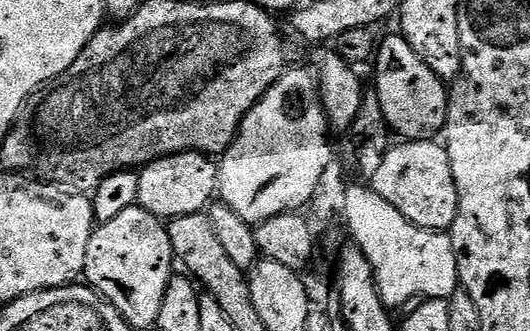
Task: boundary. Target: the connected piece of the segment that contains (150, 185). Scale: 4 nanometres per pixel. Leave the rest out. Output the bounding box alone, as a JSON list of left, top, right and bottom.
[138,151,218,221]

